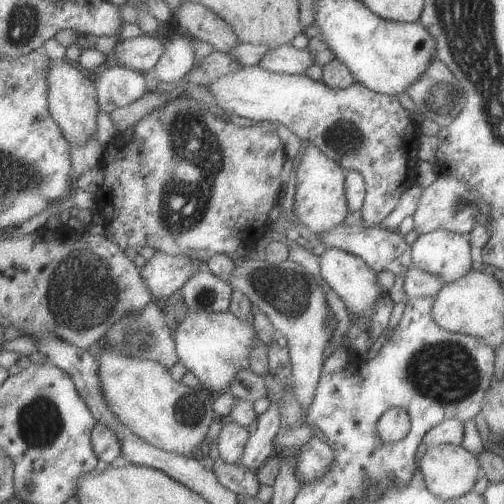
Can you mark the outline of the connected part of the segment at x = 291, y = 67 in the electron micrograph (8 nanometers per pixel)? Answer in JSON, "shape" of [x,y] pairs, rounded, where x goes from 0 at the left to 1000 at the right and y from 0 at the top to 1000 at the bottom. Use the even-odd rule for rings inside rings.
{"shape":[[[581,87],[538,95],[514,123],[522,139],[573,147],[605,147],[621,127],[627,127],[625,115],[617,115],[613,97],[597,99]]]}

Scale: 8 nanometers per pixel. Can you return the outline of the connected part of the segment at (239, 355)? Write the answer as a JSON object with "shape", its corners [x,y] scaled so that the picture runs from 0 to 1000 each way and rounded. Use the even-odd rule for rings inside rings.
{"shape":[[[375,615],[367,627],[355,629],[353,641],[345,665],[359,718],[371,726],[375,736],[391,742],[399,754],[399,764],[421,776],[429,788],[456,774],[458,762],[466,758],[466,750],[478,734],[496,730],[502,690],[510,679],[518,679],[506,657],[506,647],[502,647],[502,635],[482,635],[482,631],[466,627],[456,615],[450,619],[387,619]]]}

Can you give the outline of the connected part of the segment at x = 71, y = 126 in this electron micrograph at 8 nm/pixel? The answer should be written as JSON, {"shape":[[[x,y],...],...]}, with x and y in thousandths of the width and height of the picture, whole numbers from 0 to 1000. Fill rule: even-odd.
{"shape":[[[105,117],[97,131],[97,210],[101,230],[117,244],[129,274],[143,290],[165,290],[192,270],[196,226],[200,214],[194,198],[190,161],[161,143],[159,133],[125,117]]]}

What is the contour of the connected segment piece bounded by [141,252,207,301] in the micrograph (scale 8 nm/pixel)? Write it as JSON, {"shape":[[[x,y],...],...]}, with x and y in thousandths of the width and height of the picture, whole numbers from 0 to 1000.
{"shape":[[[310,500],[282,528],[280,544],[315,597],[335,591],[391,544],[411,534],[411,520],[379,514],[371,504],[329,506]]]}

